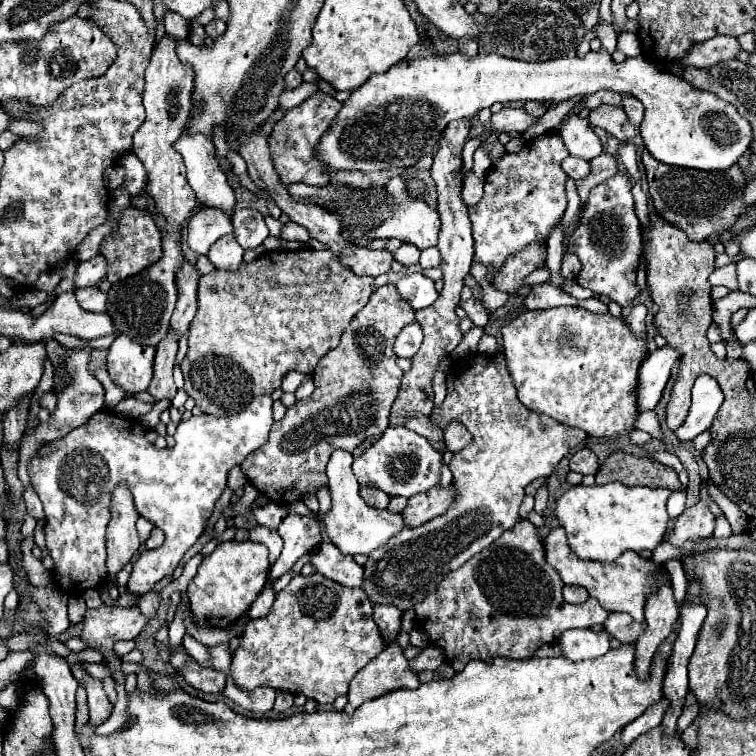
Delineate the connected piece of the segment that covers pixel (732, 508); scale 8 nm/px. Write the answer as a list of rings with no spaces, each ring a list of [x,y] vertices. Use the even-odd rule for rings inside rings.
[[[709,483],[709,493],[711,493],[711,497],[713,497],[713,501],[721,507],[721,511],[723,511],[723,515],[727,517],[727,521],[731,523],[731,529],[733,529],[733,533],[737,533],[737,535],[741,535],[741,533],[745,533],[745,527],[747,527],[747,521],[749,521],[749,517],[727,497],[727,495],[723,495],[717,487],[715,487],[715,483]]]

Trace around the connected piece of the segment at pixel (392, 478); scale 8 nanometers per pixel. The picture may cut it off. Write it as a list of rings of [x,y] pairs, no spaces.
[[[389,425],[381,439],[377,439],[361,457],[353,461],[353,475],[361,485],[377,487],[389,497],[413,497],[425,493],[439,483],[441,453],[429,445],[429,441],[401,425]]]

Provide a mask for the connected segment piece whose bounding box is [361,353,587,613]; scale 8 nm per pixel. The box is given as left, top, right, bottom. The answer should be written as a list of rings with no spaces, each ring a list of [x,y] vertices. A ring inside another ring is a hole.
[[[471,353],[463,359],[457,359],[447,373],[447,397],[443,405],[435,409],[435,417],[439,419],[441,427],[447,427],[449,421],[461,421],[473,435],[473,443],[455,453],[449,463],[449,469],[453,473],[453,503],[443,515],[427,521],[425,525],[403,529],[391,537],[383,547],[367,555],[367,563],[363,567],[365,573],[361,587],[367,593],[369,601],[373,605],[395,605],[403,613],[411,611],[419,601],[431,595],[435,587],[447,577],[447,573],[459,569],[467,559],[499,539],[503,531],[511,529],[519,521],[519,505],[525,497],[525,487],[537,477],[549,477],[559,461],[575,445],[587,439],[585,431],[577,427],[565,427],[547,415],[533,413],[517,399],[503,353]]]

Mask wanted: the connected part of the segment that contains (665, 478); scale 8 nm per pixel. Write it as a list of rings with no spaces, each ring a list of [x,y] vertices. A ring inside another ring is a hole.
[[[613,453],[597,471],[595,481],[599,485],[619,481],[623,485],[645,485],[645,487],[665,487],[671,491],[683,491],[683,485],[675,469],[647,457],[633,457],[625,453]]]

